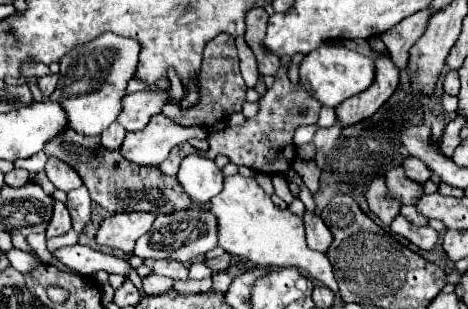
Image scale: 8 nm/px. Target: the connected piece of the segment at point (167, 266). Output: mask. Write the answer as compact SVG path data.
M145 261L145 265L157 273L157 275L165 275L165 277L171 277L171 279L181 279L181 281L187 281L189 279L189 269L187 265L179 263L179 261Z

